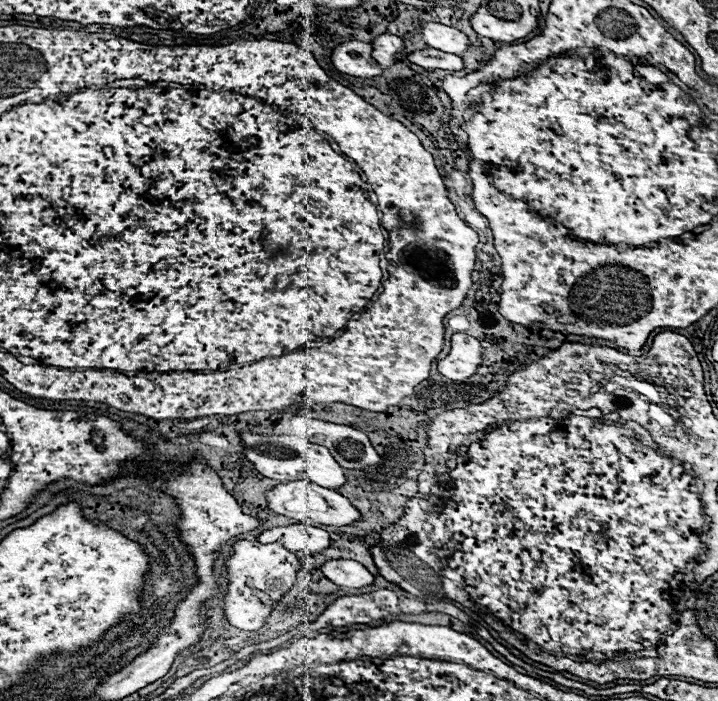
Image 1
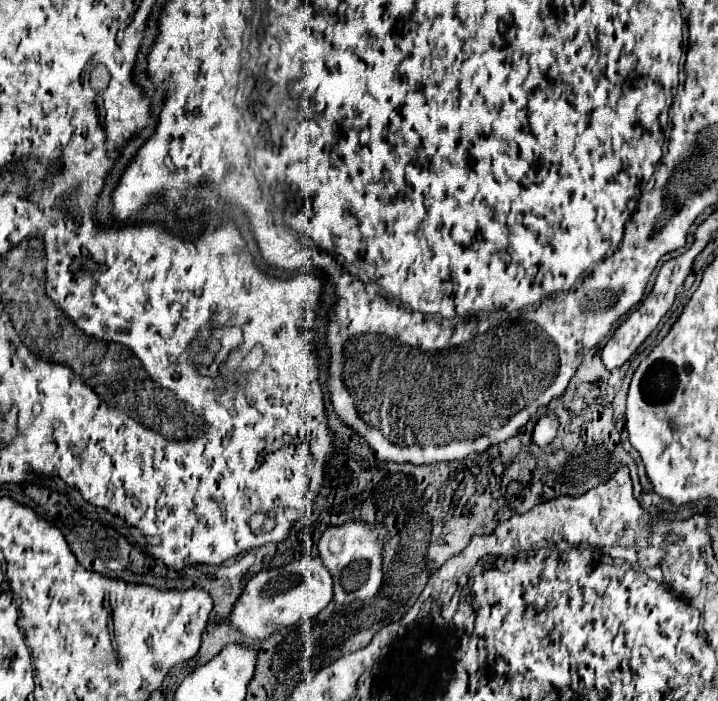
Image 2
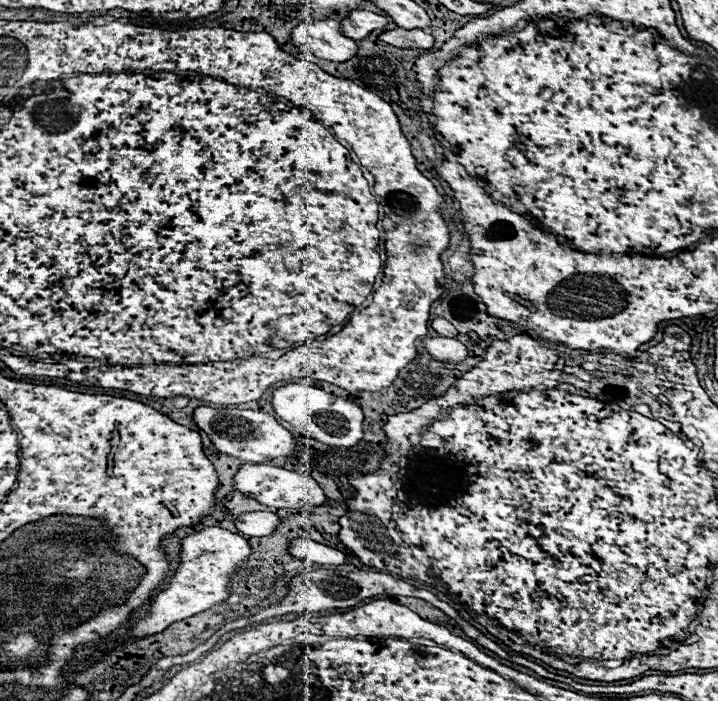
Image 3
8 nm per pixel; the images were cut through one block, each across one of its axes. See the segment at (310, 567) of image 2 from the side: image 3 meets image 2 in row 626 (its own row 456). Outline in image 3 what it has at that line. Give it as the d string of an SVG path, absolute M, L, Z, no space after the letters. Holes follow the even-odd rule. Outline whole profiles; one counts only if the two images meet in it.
M198 406L192 414L196 426L208 434L218 452L242 458L248 464L262 464L278 456L290 456L296 448L292 434L276 422L274 416L258 410L238 410L238 408L208 408Z

